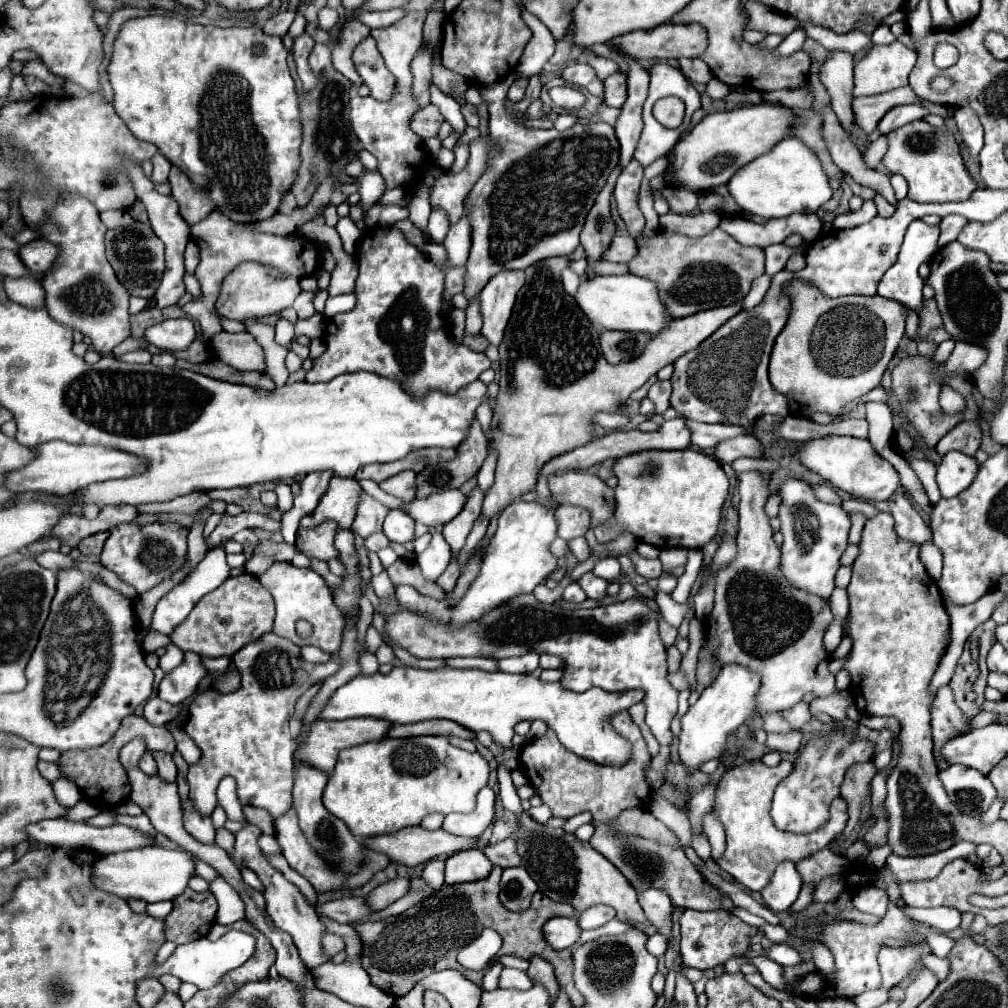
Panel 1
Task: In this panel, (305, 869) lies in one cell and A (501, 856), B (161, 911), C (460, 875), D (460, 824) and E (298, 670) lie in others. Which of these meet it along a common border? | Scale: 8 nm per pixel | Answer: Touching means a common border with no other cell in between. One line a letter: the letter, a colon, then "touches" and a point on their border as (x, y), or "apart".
A: apart
B: apart
C: apart
D: apart
E: touches (282, 815)

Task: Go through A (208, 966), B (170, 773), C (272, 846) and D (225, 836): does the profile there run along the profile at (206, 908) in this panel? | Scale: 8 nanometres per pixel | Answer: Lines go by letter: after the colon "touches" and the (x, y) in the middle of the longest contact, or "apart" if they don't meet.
A: touches (190, 941)
B: apart
C: apart
D: apart

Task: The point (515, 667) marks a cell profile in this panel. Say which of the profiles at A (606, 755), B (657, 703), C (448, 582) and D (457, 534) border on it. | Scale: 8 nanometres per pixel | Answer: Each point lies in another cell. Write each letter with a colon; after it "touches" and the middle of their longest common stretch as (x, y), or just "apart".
A: touches (515, 673)
B: touches (519, 655)
C: apart
D: apart

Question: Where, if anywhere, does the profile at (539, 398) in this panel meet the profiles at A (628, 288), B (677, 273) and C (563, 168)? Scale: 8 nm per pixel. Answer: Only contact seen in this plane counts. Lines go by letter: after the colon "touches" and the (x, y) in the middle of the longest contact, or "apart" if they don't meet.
A: touches (584, 313)
B: touches (705, 309)
C: touches (545, 258)

